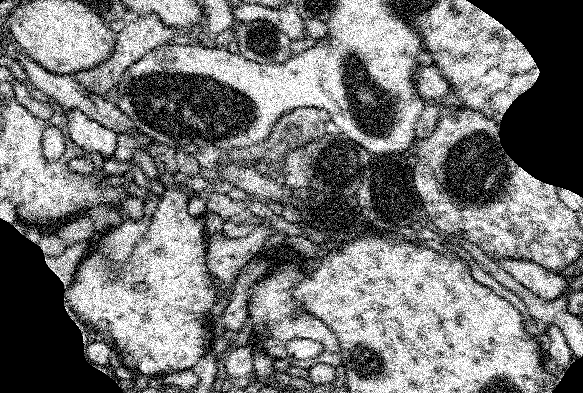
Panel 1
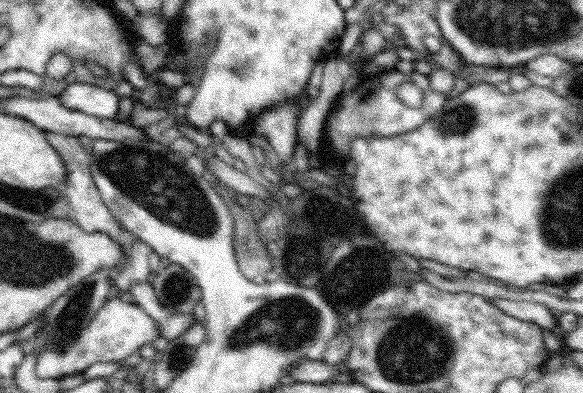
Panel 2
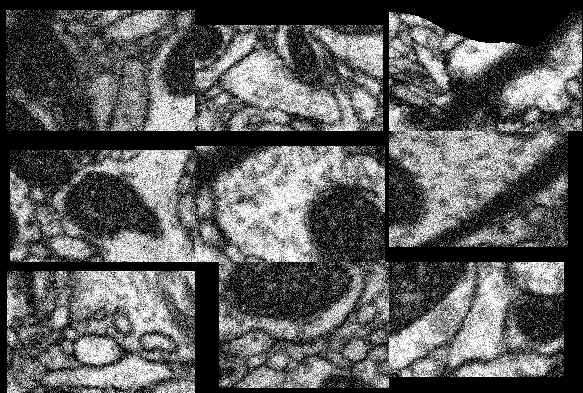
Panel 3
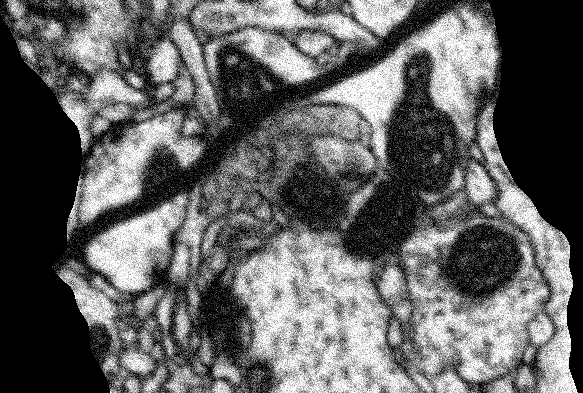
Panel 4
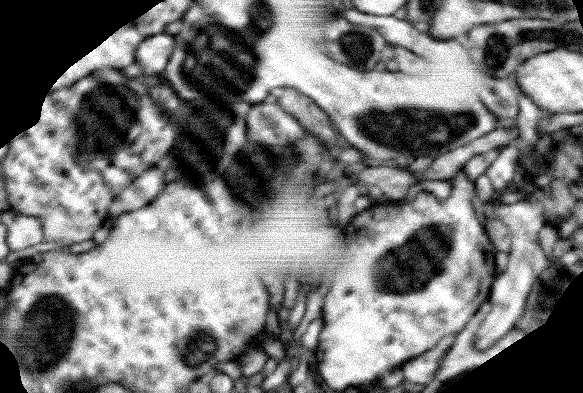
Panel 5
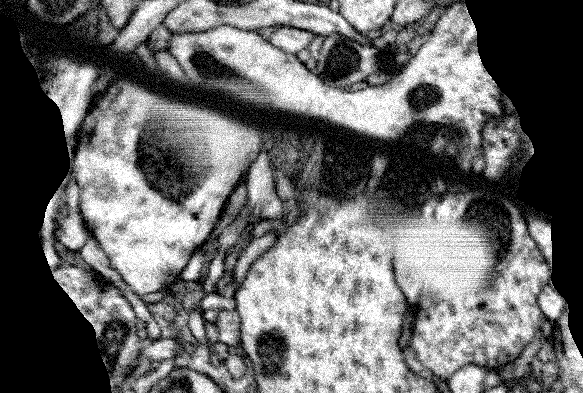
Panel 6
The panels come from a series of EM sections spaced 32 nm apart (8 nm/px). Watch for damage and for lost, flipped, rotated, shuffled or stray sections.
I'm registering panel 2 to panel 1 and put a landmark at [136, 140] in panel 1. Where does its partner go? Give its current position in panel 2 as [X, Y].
[132, 127]

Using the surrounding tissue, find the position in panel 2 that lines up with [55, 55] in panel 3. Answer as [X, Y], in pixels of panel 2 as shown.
[313, 212]

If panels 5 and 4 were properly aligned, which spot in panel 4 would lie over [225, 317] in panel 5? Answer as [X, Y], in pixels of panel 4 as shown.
[259, 324]

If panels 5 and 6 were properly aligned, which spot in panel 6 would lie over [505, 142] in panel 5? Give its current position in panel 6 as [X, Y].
[148, 55]

